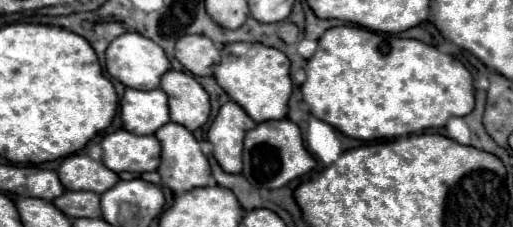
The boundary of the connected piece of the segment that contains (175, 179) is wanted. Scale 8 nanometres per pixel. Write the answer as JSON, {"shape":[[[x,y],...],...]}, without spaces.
{"shape":[[[173,121],[159,127],[155,137],[161,141],[161,165],[157,169],[157,173],[161,175],[161,181],[173,191],[173,193],[183,193],[195,187],[207,187],[207,181],[211,177],[211,169],[209,169],[209,161],[203,155],[197,139],[193,137],[193,133],[189,129],[185,129],[183,125],[175,125]]]}

